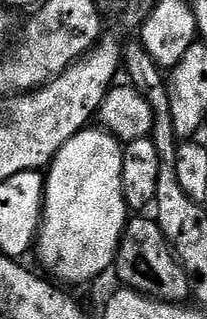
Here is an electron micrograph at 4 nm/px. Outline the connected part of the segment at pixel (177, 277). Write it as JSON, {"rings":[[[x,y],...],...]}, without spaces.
{"rings":[[[137,215],[125,223],[125,234],[121,236],[121,245],[117,248],[118,266],[123,265],[133,280],[128,281],[128,288],[136,293],[143,293],[147,297],[156,297],[158,301],[181,303],[190,296],[189,277],[185,274],[173,252],[169,240],[163,235],[163,231],[157,225],[156,220]]]}

